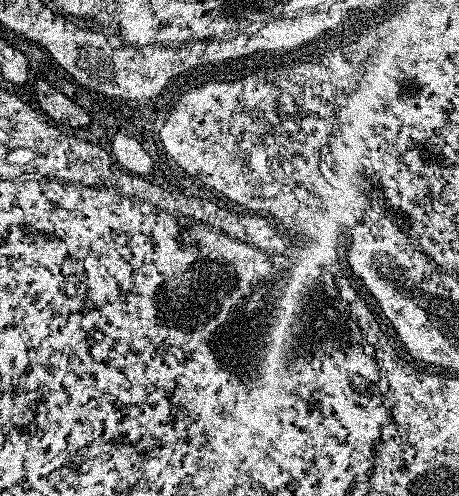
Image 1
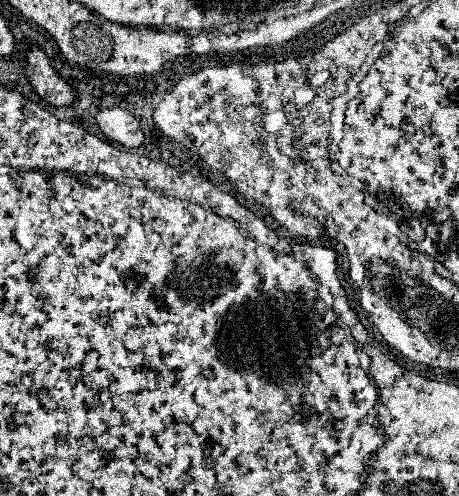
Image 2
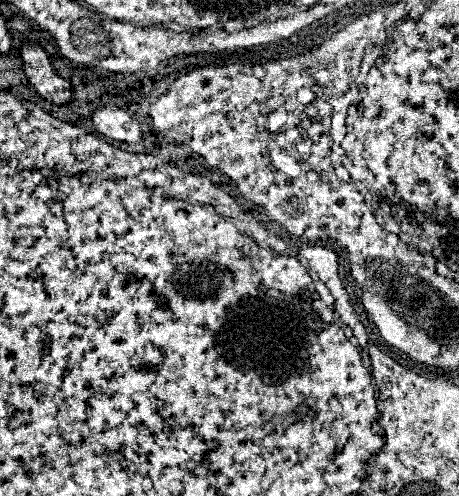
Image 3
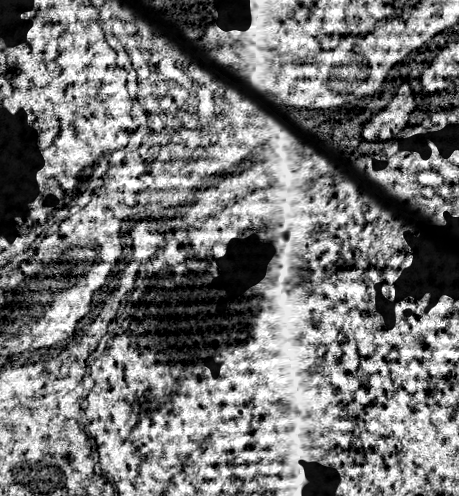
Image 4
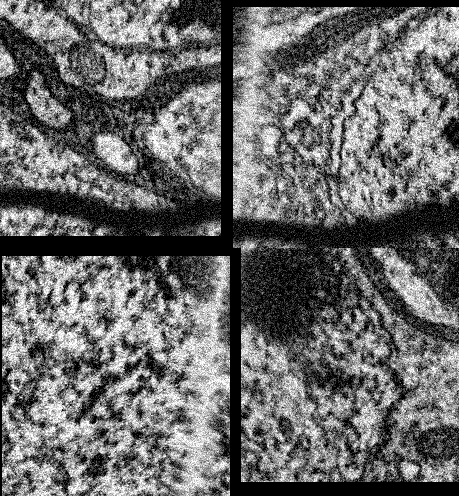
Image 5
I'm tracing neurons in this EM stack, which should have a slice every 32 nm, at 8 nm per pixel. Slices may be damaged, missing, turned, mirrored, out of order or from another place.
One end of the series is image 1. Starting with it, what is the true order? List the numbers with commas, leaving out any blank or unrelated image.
1, 4, 5, 2, 3

